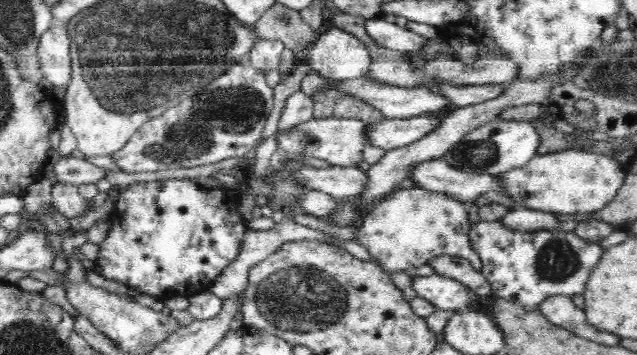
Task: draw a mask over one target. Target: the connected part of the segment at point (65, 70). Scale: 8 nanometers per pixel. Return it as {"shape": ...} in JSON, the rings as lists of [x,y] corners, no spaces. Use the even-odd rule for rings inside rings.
{"shape":[[[56,23],[40,38],[37,55],[45,78],[55,87],[68,87],[72,77],[69,30]]]}

